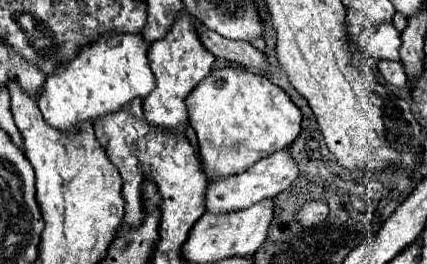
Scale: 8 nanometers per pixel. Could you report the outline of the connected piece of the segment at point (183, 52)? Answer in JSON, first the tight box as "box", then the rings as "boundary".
{"box":[143,16,215,136],"boundary":[[[181,16],[171,32],[161,38],[159,42],[153,42],[149,48],[149,66],[157,78],[157,86],[143,100],[145,118],[149,124],[155,124],[163,128],[165,132],[171,132],[175,136],[183,136],[187,132],[189,114],[187,114],[187,96],[191,90],[211,72],[211,66],[215,62],[215,56],[199,42],[193,22],[187,16]]]}

